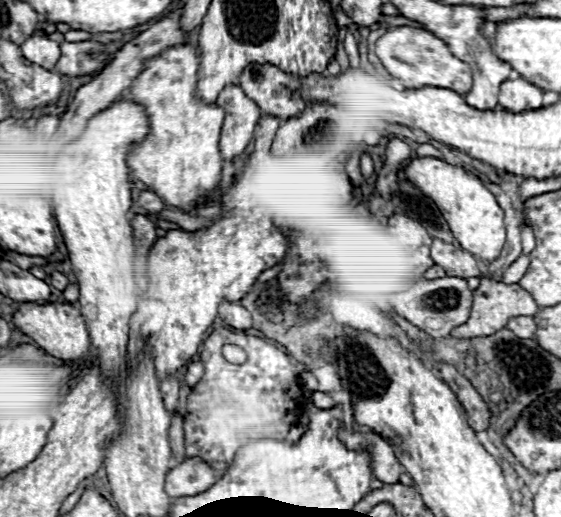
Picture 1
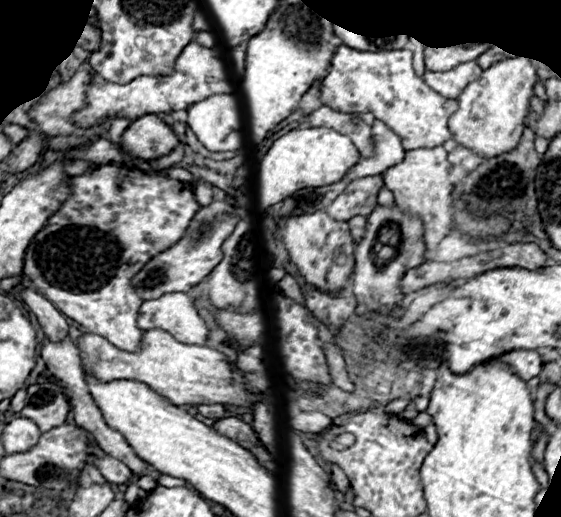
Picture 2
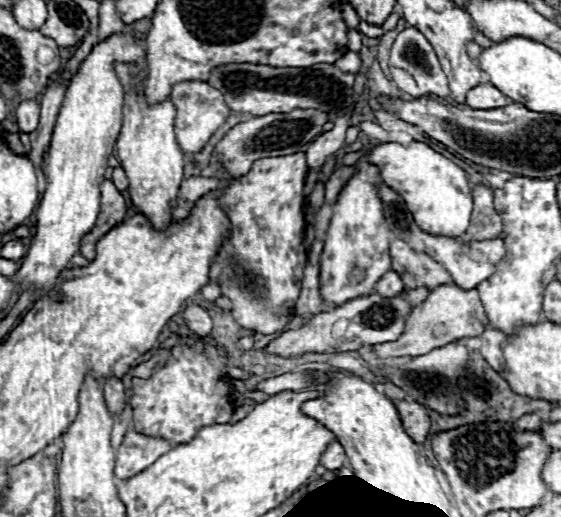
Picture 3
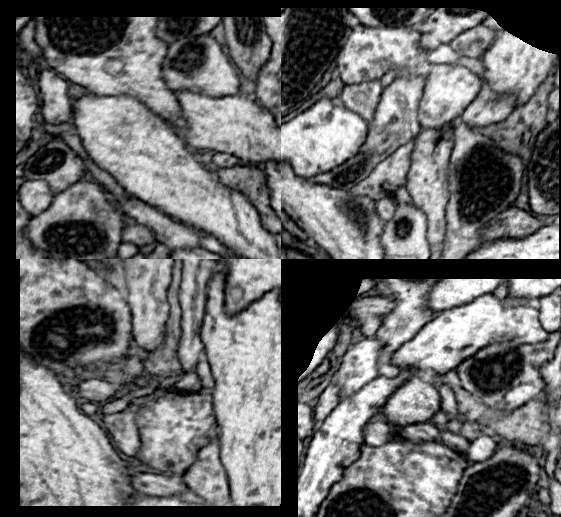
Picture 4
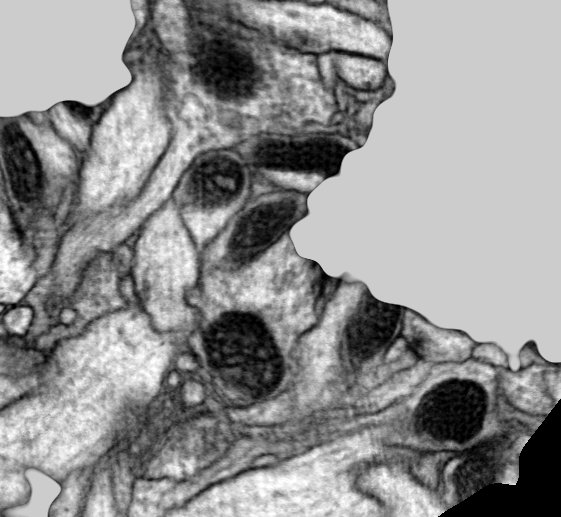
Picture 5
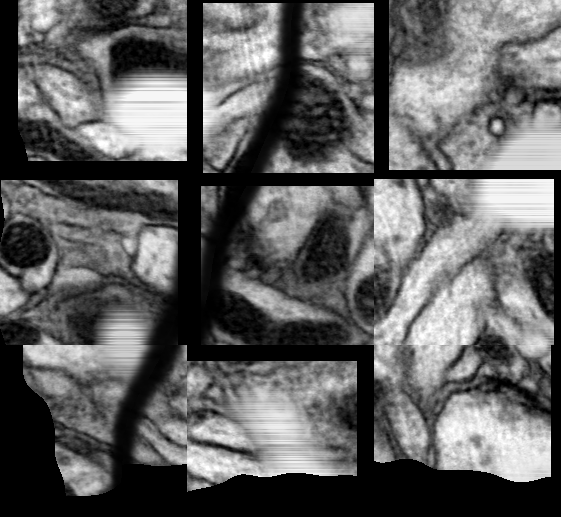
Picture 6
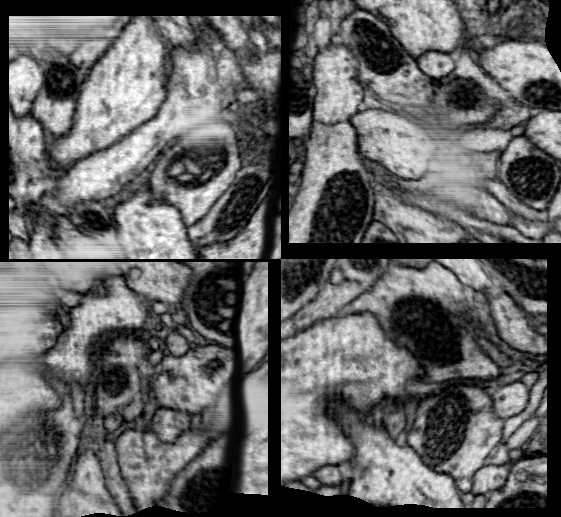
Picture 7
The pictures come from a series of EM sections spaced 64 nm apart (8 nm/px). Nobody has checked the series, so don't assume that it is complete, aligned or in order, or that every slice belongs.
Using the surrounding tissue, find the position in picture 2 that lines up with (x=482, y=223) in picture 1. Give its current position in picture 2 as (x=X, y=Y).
(x=325, y=151)

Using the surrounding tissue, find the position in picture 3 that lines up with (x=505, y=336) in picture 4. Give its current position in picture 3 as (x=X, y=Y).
(x=448, y=61)

